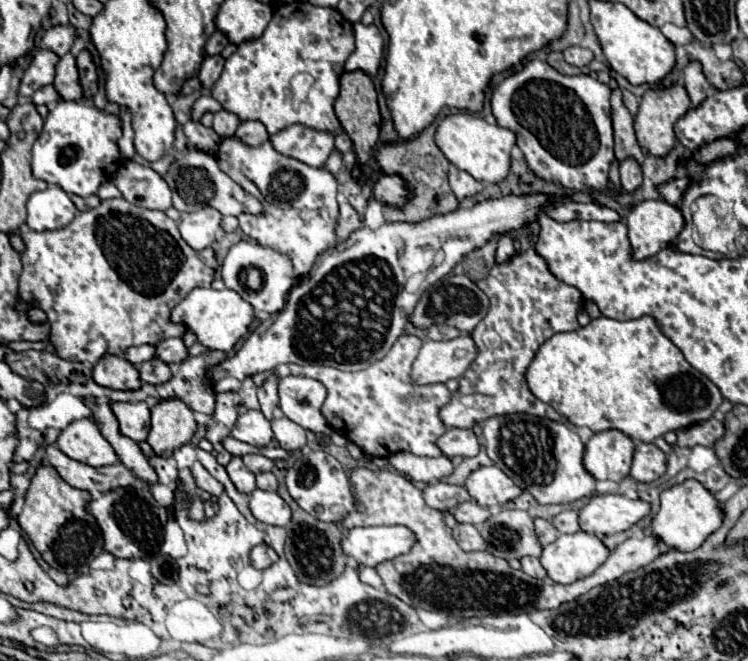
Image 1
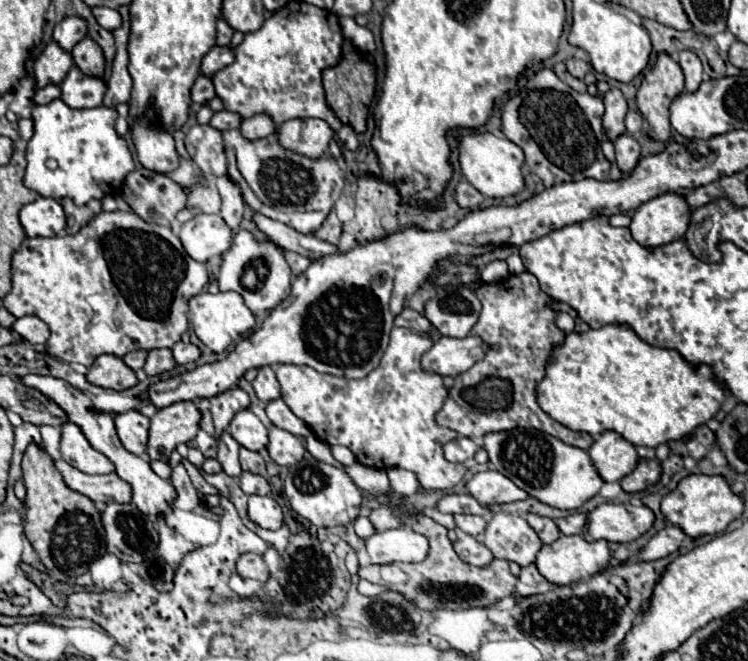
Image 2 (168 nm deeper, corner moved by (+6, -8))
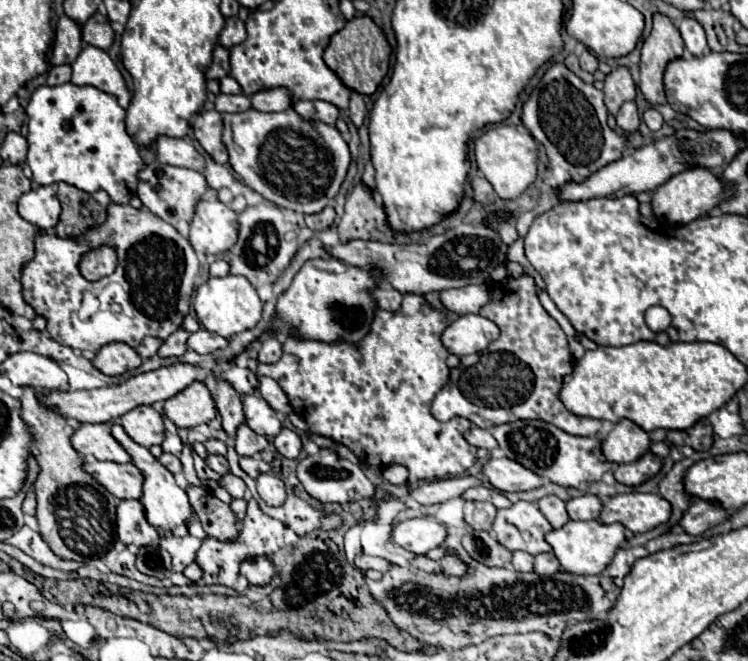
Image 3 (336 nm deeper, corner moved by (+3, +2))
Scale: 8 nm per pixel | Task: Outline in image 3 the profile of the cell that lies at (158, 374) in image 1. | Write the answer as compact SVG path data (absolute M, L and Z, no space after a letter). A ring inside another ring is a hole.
M184 328L176 330L174 334L170 334L164 344L160 346L158 350L158 356L160 358L168 358L168 356L182 356L186 352L186 338L188 338L188 332Z

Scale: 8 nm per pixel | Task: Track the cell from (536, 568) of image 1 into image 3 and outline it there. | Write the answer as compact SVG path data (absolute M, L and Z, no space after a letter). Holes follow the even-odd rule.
M544 552L544 554L534 556L534 572L536 574L552 576L558 570L560 570L560 564L558 564L558 560L556 560L556 556L552 552Z

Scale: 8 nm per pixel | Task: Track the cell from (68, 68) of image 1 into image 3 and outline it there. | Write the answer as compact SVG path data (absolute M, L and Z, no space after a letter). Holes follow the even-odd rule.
M90 44L82 48L76 62L72 64L72 82L76 82L76 86L96 86L106 94L116 96L118 102L128 108L130 94L124 76L120 74L112 58L100 48L94 48Z

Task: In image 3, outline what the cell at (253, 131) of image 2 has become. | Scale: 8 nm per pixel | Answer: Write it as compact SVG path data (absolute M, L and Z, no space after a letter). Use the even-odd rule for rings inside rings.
M286 88L258 92L250 100L252 100L252 108L260 110L260 112L284 112L292 104L290 94L288 94Z

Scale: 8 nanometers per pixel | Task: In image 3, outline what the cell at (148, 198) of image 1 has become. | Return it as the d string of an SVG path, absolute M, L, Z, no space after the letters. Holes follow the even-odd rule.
M152 162L148 166L144 166L138 174L138 190L136 196L142 200L142 204L154 212L156 216L160 216L162 220L166 220L168 224L176 224L178 220L192 220L194 214L194 206L200 200L200 196L206 190L206 180L200 172L196 170L188 170L188 168L176 168L176 166L168 166L168 164L160 164L160 162Z

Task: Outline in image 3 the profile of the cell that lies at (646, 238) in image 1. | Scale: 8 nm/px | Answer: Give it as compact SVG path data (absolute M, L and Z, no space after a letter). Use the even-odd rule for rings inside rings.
M690 168L690 170L684 170L676 176L672 176L666 184L658 186L654 190L650 204L652 204L656 218L666 218L672 224L688 224L688 222L708 214L726 196L728 196L728 192L726 192L724 184L714 174L710 174L706 168Z

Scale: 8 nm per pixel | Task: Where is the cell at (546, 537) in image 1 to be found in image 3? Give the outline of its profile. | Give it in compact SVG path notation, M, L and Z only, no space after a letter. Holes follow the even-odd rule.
M546 496L538 500L538 508L554 528L562 528L570 520L570 516L566 514L566 504L556 496Z

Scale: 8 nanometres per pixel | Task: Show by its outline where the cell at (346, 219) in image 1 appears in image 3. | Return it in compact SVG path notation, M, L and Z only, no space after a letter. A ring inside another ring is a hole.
M326 206L322 212L306 216L306 226L308 226L310 230L314 230L314 232L318 232L318 230L326 230L326 228L332 226L334 218L336 218L334 208L332 208L332 206Z

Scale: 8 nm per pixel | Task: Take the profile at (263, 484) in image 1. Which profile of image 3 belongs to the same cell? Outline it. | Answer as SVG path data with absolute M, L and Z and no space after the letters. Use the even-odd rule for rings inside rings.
M240 458L240 468L250 476L250 478L258 478L264 472L270 472L270 464L264 462L262 458Z

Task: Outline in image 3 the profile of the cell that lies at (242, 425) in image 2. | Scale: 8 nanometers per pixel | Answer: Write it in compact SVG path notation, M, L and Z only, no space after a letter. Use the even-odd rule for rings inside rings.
M248 394L242 398L244 404L244 416L246 424L262 436L276 436L282 428L282 422L278 420L278 414L262 400L256 398L254 394Z

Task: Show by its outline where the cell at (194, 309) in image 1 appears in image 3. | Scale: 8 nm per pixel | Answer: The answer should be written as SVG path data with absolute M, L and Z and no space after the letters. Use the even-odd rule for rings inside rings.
M230 274L224 278L210 278L208 282L204 282L196 290L194 310L196 310L200 324L206 330L210 330L222 338L230 338L238 332L244 332L244 330L250 330L252 326L256 326L256 322L262 316L262 302L260 302L256 290L250 286L250 282L244 276Z

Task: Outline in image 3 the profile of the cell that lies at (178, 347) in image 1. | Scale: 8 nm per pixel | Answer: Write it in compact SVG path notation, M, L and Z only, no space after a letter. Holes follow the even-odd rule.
M200 328L198 332L190 334L190 338L188 338L186 344L188 344L190 350L194 350L198 354L210 354L210 352L214 352L218 348L228 346L228 340L222 338L222 336L218 336L218 334L212 334L212 332Z

